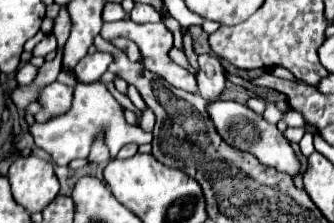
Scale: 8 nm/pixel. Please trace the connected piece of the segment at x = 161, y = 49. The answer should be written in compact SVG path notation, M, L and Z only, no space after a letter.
M130 19L130 21L104 23L104 27L102 27L102 37L104 37L106 41L118 39L118 37L132 39L132 41L140 47L140 51L142 51L142 55L144 55L144 61L142 61L142 63L146 65L146 69L154 71L156 75L162 75L170 85L176 85L178 89L184 89L184 91L188 91L188 93L196 93L196 91L198 91L198 87L196 87L196 75L188 73L186 69L182 69L182 67L178 67L176 63L170 61L168 51L170 51L170 47L172 47L172 33L166 29L166 25L164 25L162 21L158 21L158 23L146 23L146 25L134 23L132 19Z

